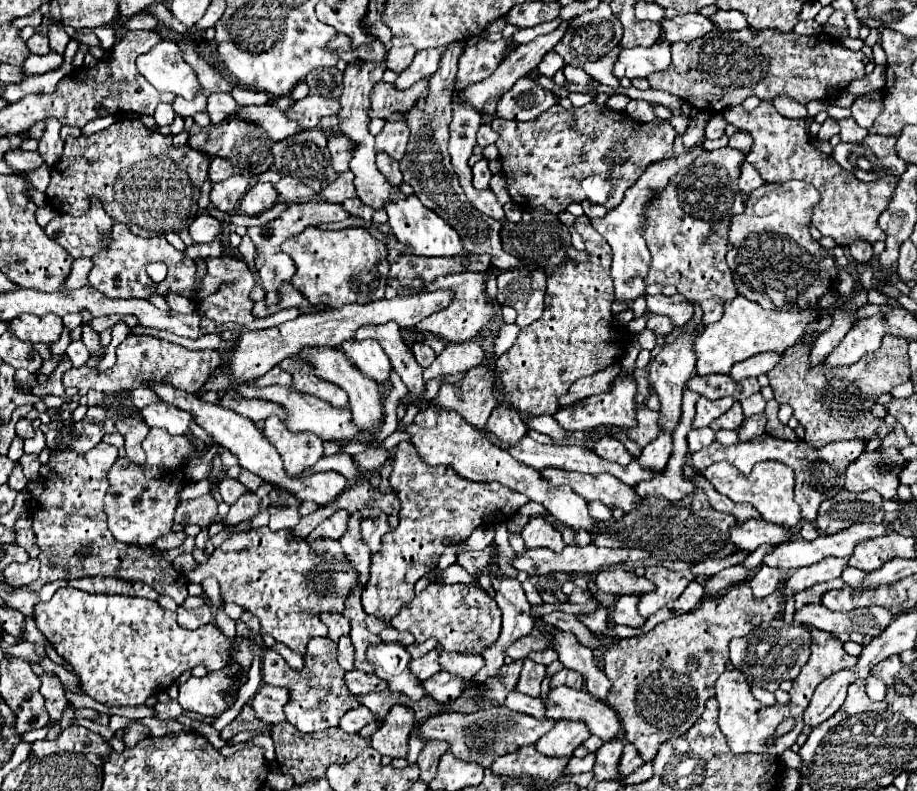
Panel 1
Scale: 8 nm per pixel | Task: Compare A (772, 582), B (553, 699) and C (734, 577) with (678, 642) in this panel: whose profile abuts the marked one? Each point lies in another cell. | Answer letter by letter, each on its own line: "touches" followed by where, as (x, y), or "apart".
A: touches (758, 596)
B: touches (616, 715)
C: touches (726, 588)

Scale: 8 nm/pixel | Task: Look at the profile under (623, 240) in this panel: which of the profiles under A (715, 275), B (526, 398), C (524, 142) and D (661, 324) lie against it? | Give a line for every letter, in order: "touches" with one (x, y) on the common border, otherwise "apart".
A: touches (646, 216)
B: touches (611, 255)
C: touches (638, 178)
D: apart

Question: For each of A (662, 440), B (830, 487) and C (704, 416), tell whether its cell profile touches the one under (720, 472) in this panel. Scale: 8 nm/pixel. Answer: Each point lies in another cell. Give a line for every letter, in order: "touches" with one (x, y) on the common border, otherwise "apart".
A: apart
B: touches (751, 471)
C: apart

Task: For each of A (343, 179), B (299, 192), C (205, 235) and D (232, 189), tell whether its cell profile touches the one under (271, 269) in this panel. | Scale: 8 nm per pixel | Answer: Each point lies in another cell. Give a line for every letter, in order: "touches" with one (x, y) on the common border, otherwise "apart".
A: touches (327, 201)
B: touches (302, 201)
C: apart
D: apart

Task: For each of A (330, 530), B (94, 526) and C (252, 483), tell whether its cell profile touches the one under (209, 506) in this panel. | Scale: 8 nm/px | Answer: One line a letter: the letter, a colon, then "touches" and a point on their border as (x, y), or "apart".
A: apart
B: apart
C: apart

